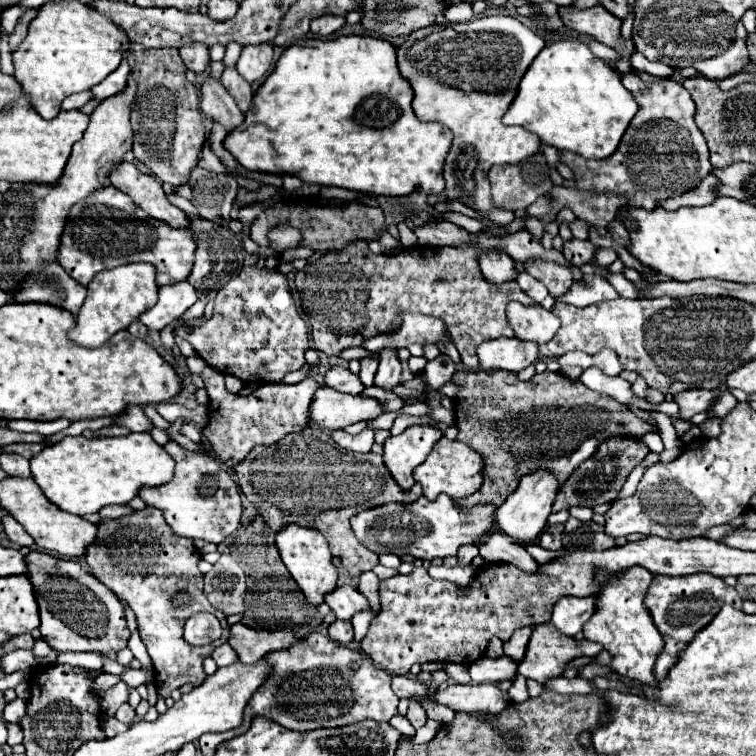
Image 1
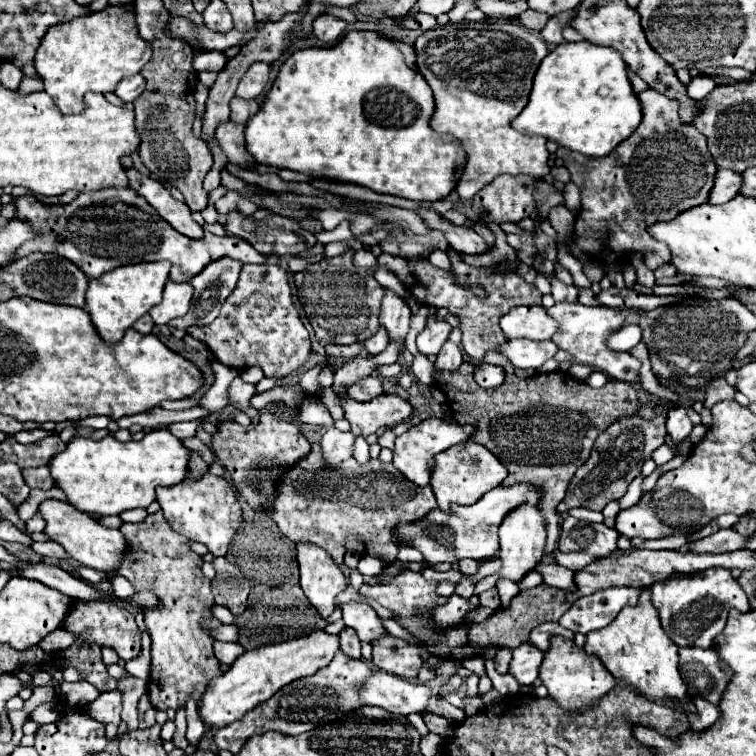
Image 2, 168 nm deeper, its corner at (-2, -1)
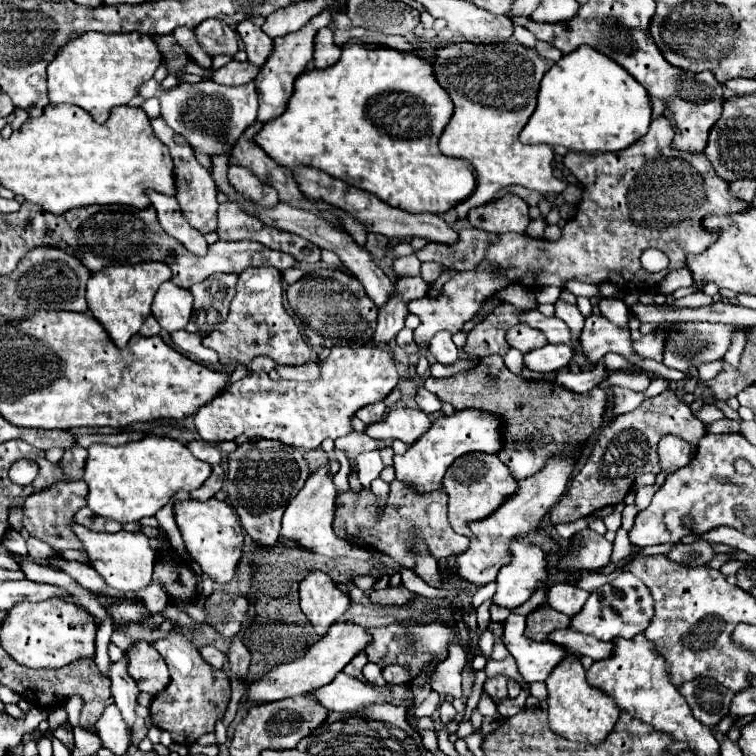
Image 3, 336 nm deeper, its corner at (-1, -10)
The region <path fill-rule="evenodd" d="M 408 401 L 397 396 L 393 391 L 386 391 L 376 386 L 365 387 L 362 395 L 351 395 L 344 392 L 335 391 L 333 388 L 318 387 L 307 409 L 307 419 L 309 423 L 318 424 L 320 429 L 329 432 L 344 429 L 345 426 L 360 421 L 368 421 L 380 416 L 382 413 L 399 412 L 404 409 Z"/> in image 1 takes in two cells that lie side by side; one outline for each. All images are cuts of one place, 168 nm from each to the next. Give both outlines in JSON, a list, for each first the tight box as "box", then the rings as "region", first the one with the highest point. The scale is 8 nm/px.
[{"box":[362,386,408,413],"region":[[[376,386],[365,387],[362,392],[363,396],[375,398],[375,400],[381,405],[383,413],[388,412],[399,412],[399,410],[404,409],[408,401],[397,396],[393,391],[386,391],[383,388],[378,388]]]},{"box":[307,387,383,432],"region":[[[318,387],[307,409],[309,423],[329,432],[344,429],[360,421],[368,421],[383,413],[375,398],[351,395],[333,388]]]}]

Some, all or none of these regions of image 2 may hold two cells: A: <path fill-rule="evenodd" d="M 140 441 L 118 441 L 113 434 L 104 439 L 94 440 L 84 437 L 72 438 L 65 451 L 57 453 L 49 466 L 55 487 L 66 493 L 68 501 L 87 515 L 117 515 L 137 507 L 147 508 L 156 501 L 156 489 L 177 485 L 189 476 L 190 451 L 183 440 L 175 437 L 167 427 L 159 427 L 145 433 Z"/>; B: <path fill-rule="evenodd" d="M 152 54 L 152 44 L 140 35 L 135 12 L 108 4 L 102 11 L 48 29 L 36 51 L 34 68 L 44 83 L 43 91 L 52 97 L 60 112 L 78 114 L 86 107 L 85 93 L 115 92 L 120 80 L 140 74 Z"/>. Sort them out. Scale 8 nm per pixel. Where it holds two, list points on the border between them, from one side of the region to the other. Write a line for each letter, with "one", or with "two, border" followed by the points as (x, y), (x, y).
A: one
B: one

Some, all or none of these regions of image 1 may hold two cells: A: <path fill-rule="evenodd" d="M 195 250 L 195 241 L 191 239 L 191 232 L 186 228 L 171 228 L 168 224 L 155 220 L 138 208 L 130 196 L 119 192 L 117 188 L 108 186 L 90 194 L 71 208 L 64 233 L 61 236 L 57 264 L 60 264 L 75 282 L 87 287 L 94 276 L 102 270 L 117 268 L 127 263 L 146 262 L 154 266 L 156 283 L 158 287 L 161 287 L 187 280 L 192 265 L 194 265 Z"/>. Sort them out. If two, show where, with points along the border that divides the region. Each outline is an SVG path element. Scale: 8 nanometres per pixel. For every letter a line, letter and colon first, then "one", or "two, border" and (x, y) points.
A: one

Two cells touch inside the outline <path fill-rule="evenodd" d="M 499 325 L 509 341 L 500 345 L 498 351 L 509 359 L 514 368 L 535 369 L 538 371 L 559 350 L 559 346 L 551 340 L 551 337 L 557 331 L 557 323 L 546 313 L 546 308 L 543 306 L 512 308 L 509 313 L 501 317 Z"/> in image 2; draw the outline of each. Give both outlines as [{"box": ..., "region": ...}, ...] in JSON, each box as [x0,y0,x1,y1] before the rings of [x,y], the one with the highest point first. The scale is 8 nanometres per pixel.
[{"box":[499,306,557,340],"region":[[[543,306],[512,308],[501,317],[499,325],[508,340],[551,340],[557,331],[556,321],[546,313]]]},{"box":[499,339,559,371],"region":[[[512,339],[500,345],[499,353],[509,359],[514,368],[538,371],[548,359],[554,357],[559,346],[552,340]]]}]

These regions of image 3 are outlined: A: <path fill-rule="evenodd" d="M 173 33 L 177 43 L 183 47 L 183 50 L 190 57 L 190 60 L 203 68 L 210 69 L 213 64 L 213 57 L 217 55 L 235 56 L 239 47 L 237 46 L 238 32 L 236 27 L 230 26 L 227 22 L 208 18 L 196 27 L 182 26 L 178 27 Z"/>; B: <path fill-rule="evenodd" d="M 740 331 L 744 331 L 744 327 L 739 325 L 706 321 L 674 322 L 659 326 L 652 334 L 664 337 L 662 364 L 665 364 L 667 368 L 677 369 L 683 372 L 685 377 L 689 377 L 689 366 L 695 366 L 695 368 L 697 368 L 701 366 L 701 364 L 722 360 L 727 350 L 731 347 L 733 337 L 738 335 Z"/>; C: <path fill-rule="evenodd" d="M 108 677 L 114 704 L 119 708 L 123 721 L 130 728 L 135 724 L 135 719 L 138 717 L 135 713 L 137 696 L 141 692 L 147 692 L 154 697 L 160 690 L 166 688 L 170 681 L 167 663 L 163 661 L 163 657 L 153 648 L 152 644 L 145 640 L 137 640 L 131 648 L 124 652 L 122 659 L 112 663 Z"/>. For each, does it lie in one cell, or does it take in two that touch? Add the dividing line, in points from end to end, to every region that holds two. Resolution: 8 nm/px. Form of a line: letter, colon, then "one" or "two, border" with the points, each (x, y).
A: two, border (194, 27), (198, 44), (212, 57)
B: one
C: two, border (124, 657), (127, 660), (126, 670), (141, 691)

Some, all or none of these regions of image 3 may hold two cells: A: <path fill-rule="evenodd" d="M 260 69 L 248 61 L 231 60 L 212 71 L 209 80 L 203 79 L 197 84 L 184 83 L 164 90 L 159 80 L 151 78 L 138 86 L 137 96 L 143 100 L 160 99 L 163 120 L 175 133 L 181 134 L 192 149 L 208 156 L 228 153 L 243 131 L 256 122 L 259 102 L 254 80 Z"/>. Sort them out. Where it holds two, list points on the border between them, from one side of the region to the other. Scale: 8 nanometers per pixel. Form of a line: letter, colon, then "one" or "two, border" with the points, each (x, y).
A: two, border (210, 79), (225, 85), (238, 85), (253, 81)

